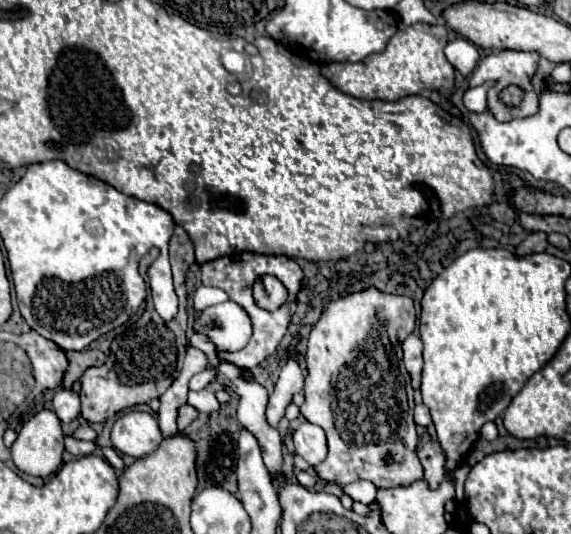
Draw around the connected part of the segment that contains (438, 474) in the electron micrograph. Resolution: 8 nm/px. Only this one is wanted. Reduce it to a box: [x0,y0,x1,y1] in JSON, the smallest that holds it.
[416,434,448,490]

